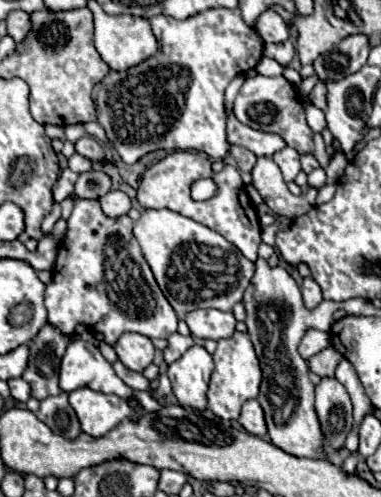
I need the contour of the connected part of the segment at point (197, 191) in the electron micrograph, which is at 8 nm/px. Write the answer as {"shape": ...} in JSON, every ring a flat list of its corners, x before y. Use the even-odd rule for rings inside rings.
{"shape":[[209,180,195,182,193,190,191,190,193,198,197,198,197,200,209,200,215,192,217,192,217,186,213,186,213,182,209,182]]}

